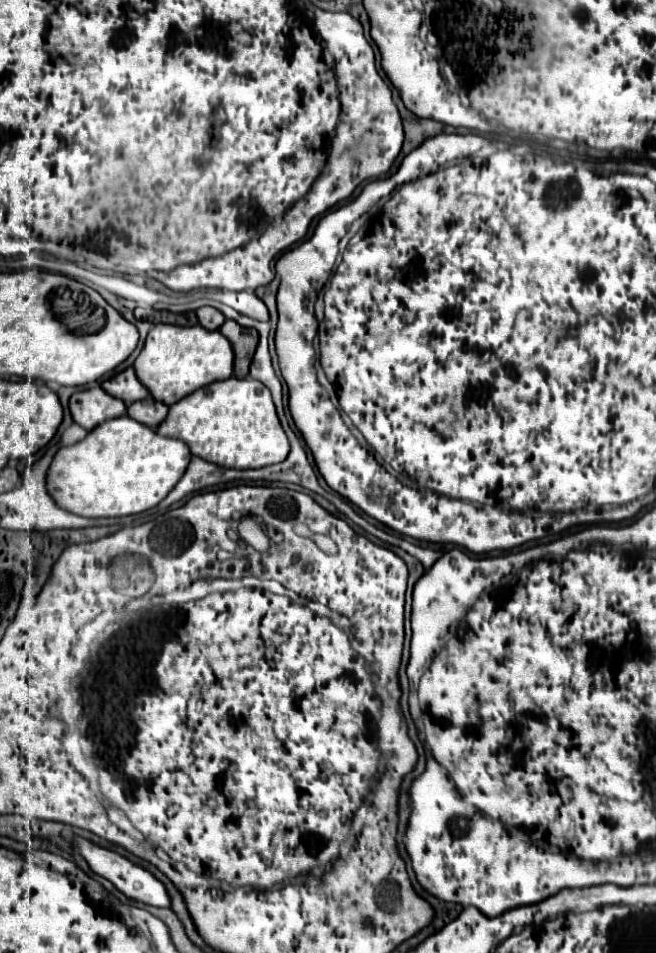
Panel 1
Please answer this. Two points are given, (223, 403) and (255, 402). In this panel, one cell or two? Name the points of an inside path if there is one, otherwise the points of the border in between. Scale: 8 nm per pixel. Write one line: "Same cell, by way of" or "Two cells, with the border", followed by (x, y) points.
Same cell, by way of (237, 406)

